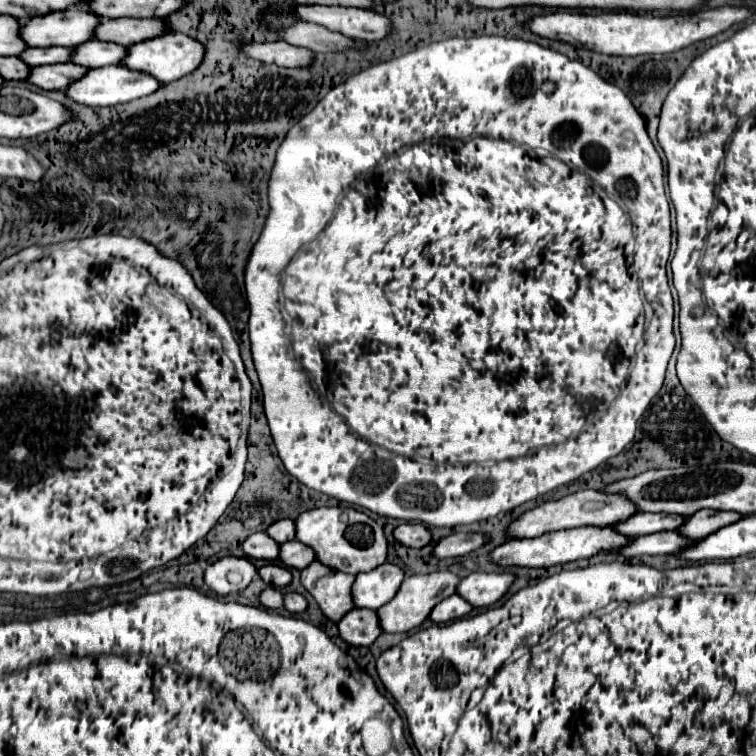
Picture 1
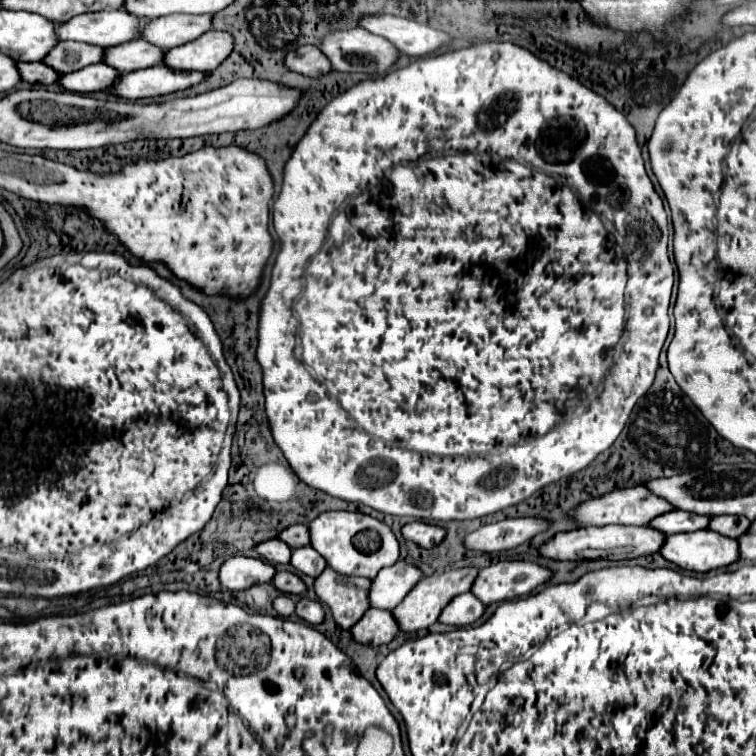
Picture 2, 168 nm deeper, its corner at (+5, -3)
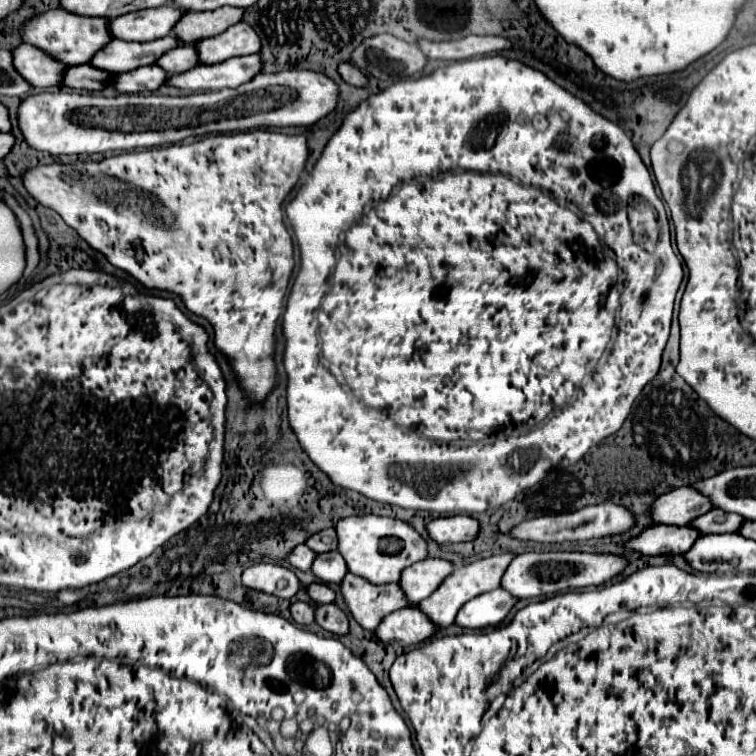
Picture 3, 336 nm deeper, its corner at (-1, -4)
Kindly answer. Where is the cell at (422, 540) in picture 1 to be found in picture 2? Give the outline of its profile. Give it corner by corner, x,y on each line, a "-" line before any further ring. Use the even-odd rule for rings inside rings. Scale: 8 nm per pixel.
421,521
407,523
401,529
401,533
407,541
413,541
415,545
419,545
423,549
431,549
431,547
439,545
445,537
445,529
435,527
435,525
427,525
427,523
421,523

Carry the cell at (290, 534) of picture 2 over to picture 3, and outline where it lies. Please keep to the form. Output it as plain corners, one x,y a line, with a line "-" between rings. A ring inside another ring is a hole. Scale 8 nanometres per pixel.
327,528
327,530
323,530
323,532
313,534
313,536
307,540
307,546
309,546
311,550
315,550
317,554
337,550
337,532
335,532
335,528

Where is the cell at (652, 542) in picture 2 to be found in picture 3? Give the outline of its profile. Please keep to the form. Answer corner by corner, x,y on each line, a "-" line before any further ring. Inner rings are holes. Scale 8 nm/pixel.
657,524
643,530
637,538
629,540
625,546
631,550
639,550
645,556
655,554
685,554
695,540
701,536
693,526
665,526

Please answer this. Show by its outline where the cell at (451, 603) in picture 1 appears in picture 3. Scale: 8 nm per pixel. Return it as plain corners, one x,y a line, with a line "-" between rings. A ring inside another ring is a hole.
497,588
493,592
485,592
469,604
465,604
459,614
457,614
457,626
461,628
487,628
487,626
497,626
501,624
511,608
517,604
517,598
511,596
507,590

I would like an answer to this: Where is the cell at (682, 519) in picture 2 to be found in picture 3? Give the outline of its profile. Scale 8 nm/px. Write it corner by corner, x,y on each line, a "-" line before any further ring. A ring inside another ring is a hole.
713,510
713,512
707,512
705,516
699,516
697,520
693,520
691,526
695,526
701,534
723,534
723,532
739,532
743,522
745,522
743,516

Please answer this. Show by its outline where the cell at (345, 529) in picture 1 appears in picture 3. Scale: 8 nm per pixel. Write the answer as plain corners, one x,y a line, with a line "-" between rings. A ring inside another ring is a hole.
349,516
339,520
337,524
337,538
339,538
339,552
345,558
349,572
373,582
373,584
395,584
401,580
401,572
427,558
427,542
421,534
411,528
407,522
399,518
387,516

